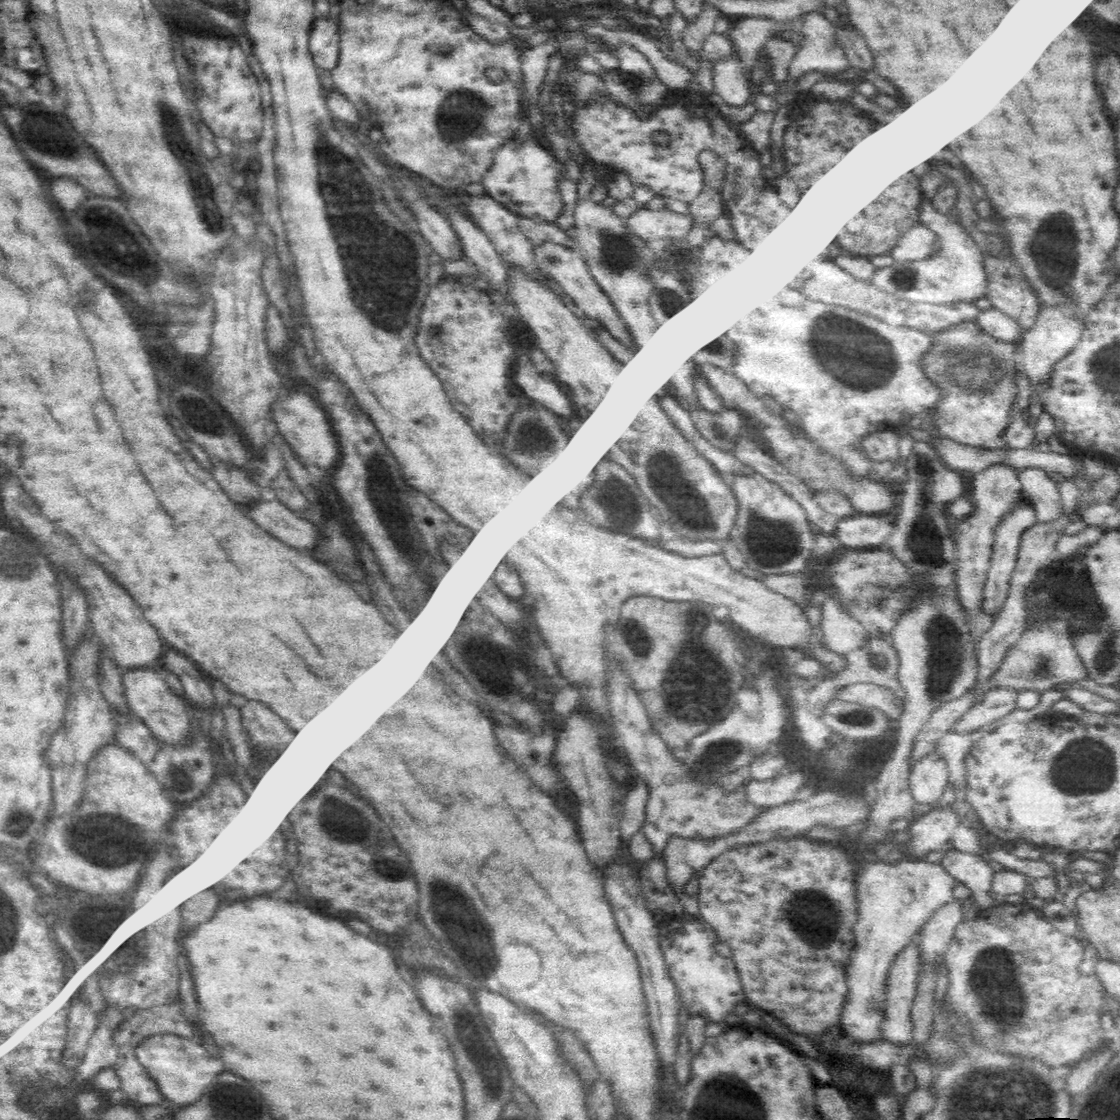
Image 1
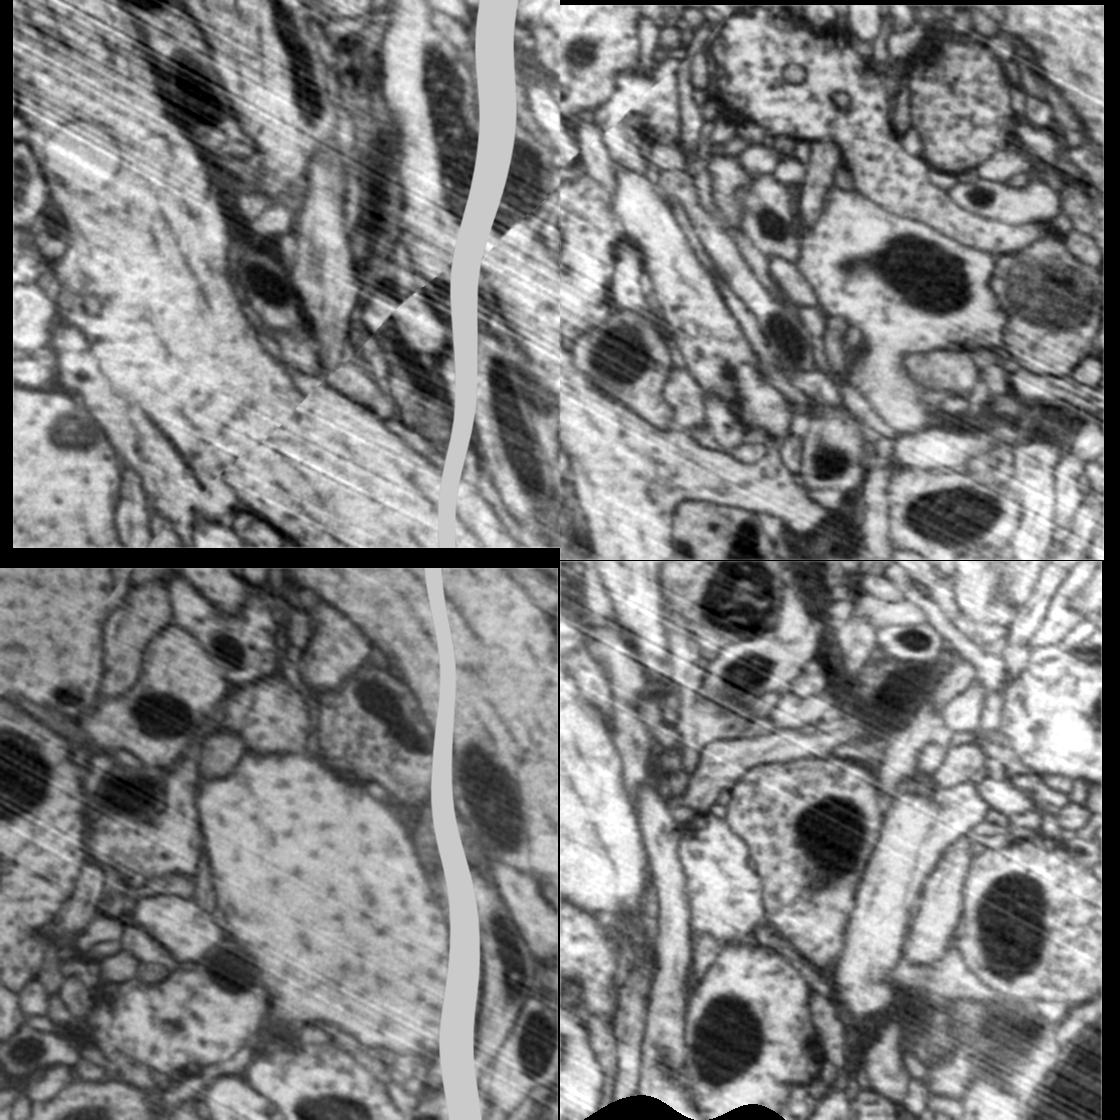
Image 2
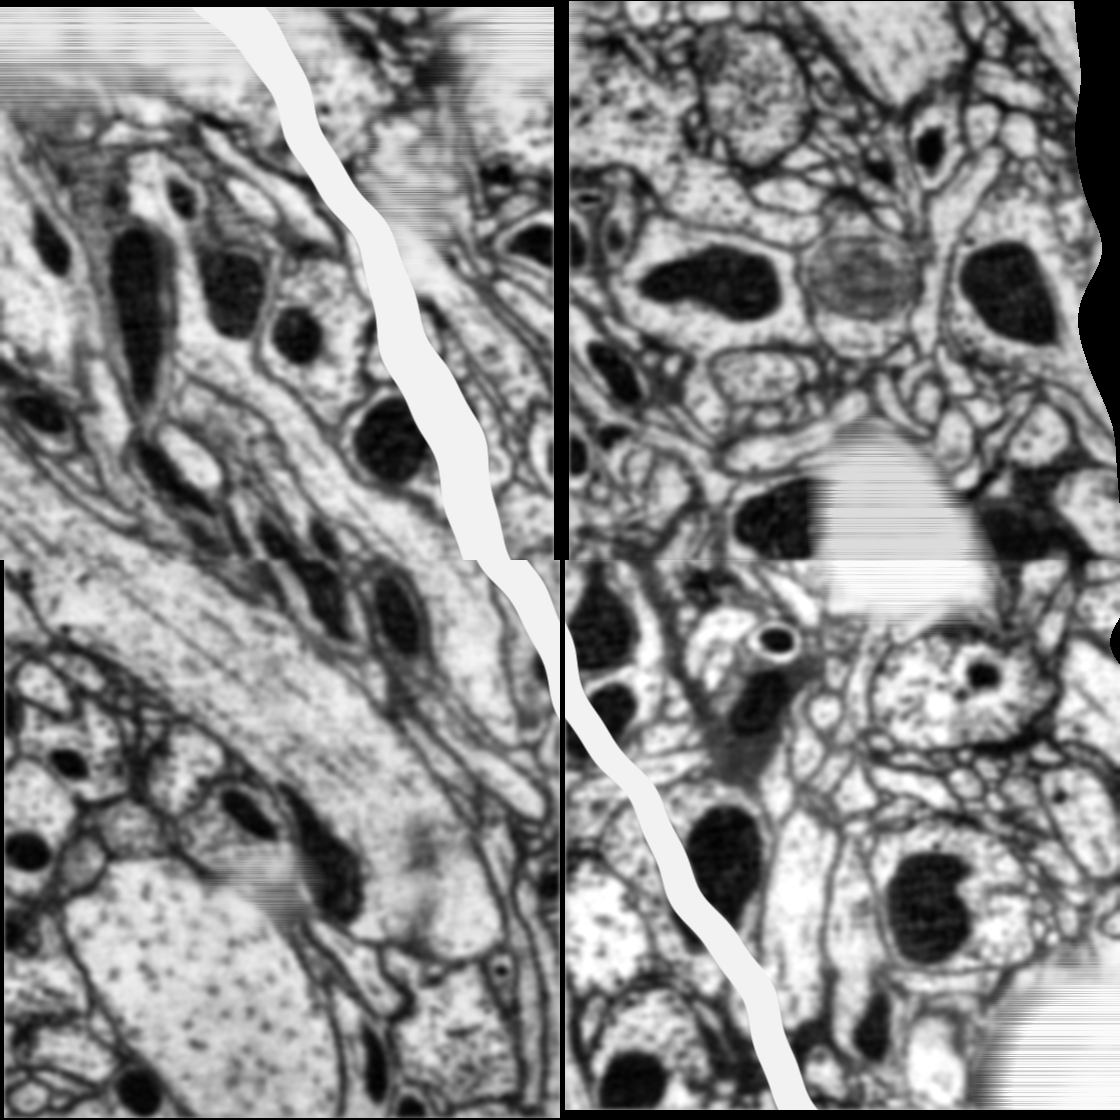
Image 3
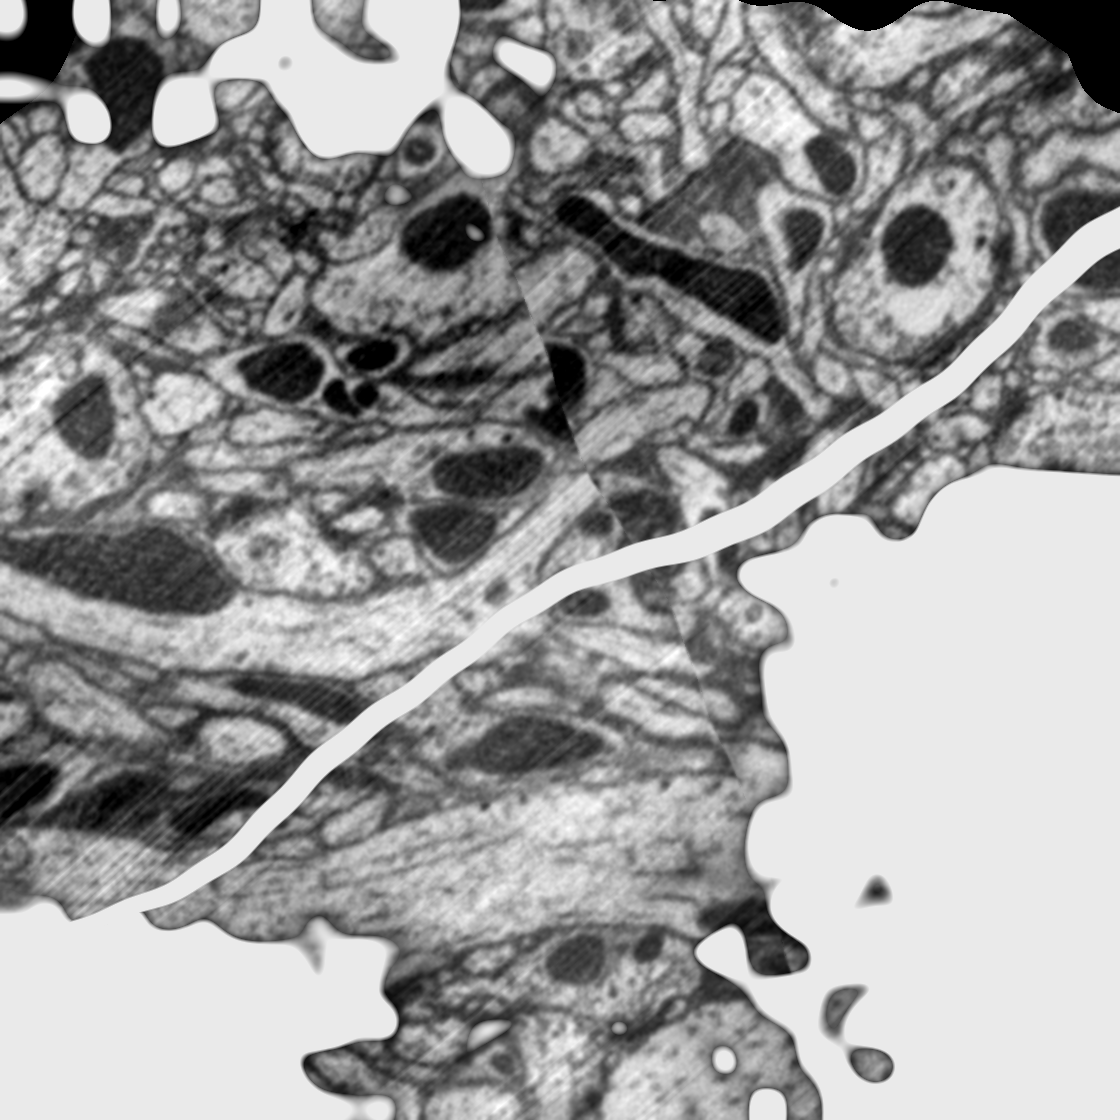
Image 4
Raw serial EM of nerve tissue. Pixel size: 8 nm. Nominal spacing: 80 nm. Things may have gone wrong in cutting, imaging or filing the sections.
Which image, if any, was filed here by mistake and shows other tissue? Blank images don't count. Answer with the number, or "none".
none

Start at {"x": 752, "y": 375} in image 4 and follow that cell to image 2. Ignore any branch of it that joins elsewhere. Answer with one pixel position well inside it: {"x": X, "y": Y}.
{"x": 906, "y": 612}

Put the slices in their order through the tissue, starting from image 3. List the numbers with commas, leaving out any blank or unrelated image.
3, 2, 1, 4

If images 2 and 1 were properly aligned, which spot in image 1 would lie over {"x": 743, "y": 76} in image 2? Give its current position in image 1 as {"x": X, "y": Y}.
{"x": 609, "y": 143}

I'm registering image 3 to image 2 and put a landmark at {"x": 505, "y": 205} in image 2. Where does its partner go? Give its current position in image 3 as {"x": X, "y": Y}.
{"x": 237, "y": 312}

